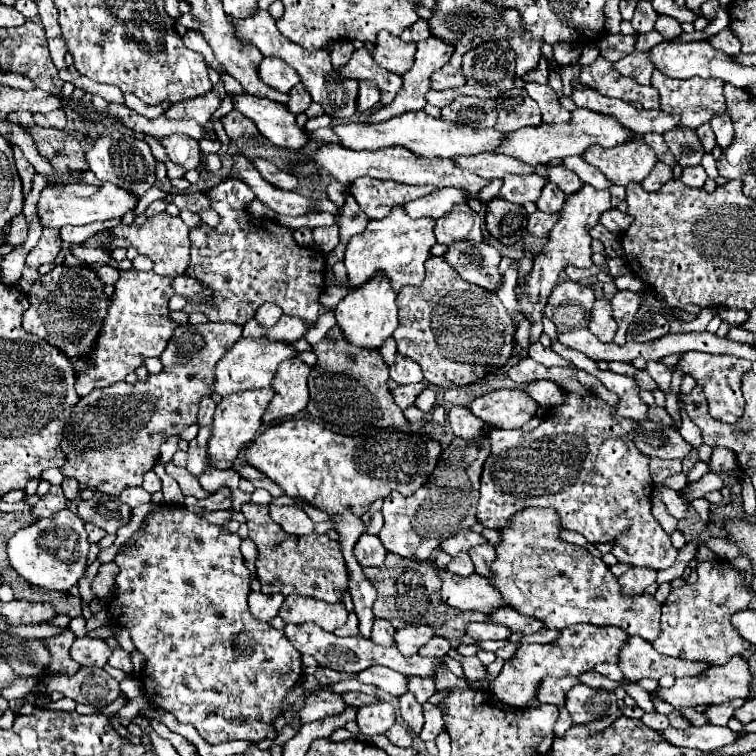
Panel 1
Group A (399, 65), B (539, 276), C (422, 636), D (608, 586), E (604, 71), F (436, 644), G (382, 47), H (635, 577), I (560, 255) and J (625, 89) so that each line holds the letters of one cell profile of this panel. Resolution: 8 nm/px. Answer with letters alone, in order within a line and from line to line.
A G
B I
C
D
E J
F
H

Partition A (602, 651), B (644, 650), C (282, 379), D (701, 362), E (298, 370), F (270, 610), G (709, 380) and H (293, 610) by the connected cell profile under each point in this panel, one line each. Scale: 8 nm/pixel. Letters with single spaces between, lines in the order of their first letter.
A
B
C E
D G
F
H

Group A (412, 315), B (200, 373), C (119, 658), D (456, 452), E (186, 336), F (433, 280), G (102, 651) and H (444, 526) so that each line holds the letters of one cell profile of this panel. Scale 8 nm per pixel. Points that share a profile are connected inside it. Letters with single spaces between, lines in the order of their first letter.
A F
B E
C
D H
G

